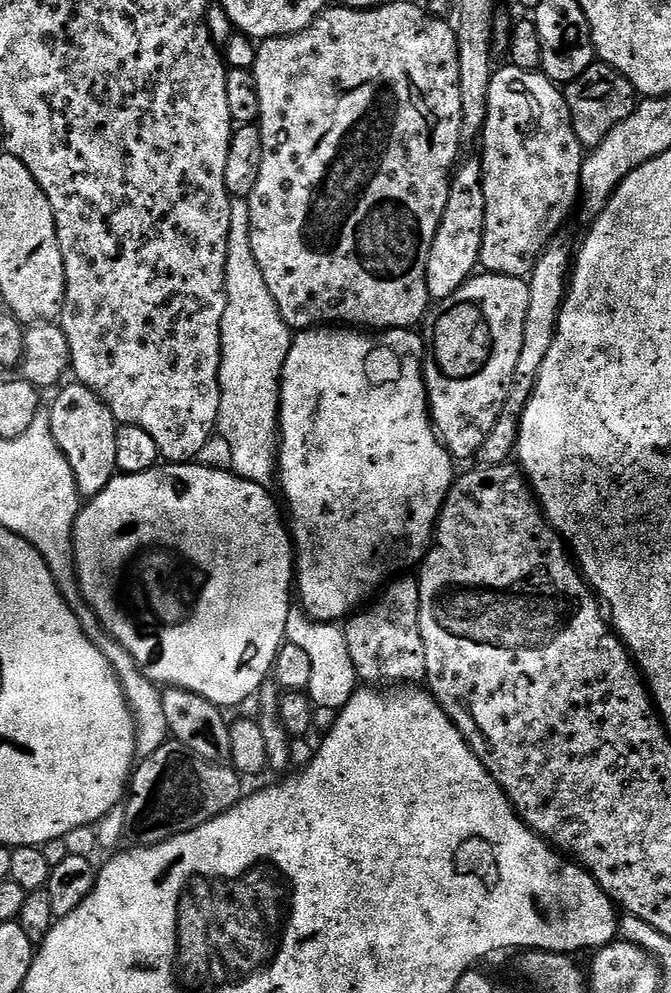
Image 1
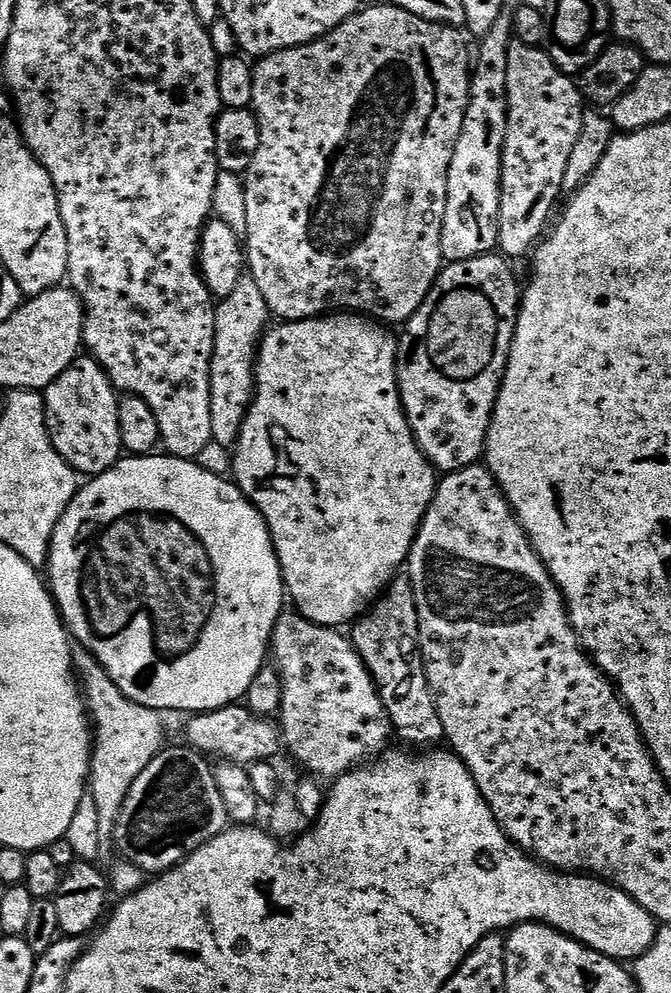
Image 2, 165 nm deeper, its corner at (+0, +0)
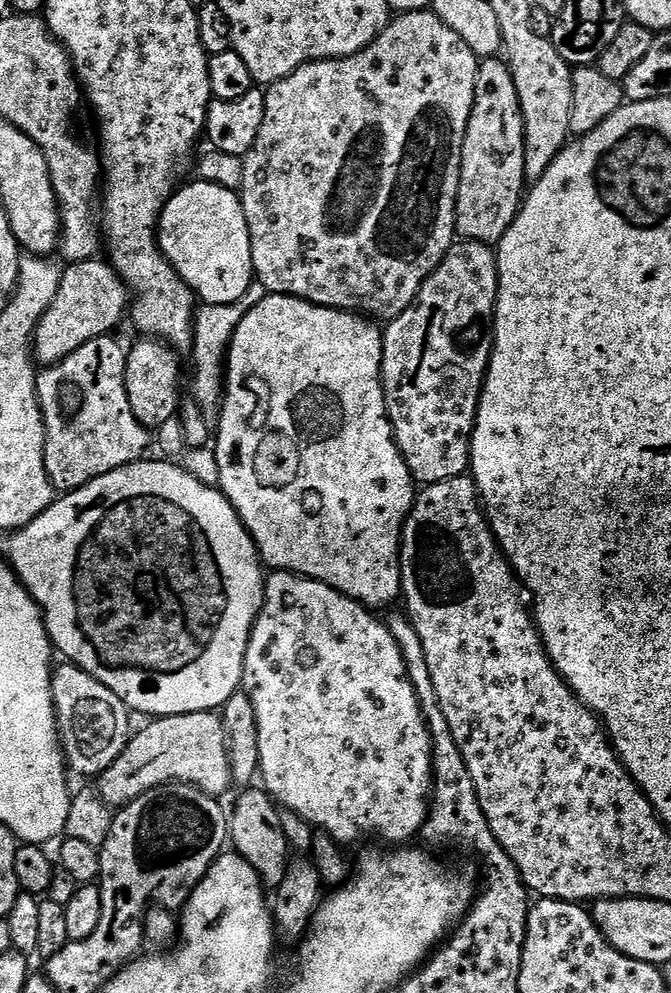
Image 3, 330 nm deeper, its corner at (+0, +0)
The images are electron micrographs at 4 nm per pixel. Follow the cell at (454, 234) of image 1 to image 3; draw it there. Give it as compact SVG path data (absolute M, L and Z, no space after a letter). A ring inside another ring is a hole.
M500 58L480 60L474 90L474 110L462 146L460 185L456 199L456 231L465 240L497 245L514 222L526 195L524 119L518 90L507 63Z

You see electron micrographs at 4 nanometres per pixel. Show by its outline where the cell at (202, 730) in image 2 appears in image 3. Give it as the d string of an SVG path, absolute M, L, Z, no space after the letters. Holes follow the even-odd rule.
M213 711L211 712L191 712L188 715L174 715L174 716L163 716L157 717L152 721L148 722L148 726L144 727L139 733L138 731L131 737L128 742L127 747L119 754L119 757L113 762L105 772L100 773L98 777L98 793L101 799L112 808L121 808L127 805L130 801L133 801L134 798L140 797L142 794L148 792L150 789L154 789L162 784L175 783L192 783L196 787L200 788L206 793L210 793L211 796L220 798L223 797L222 794L226 793L229 786L233 785L232 778L232 768L229 766L228 752L227 752L227 736L224 730L223 719Z

